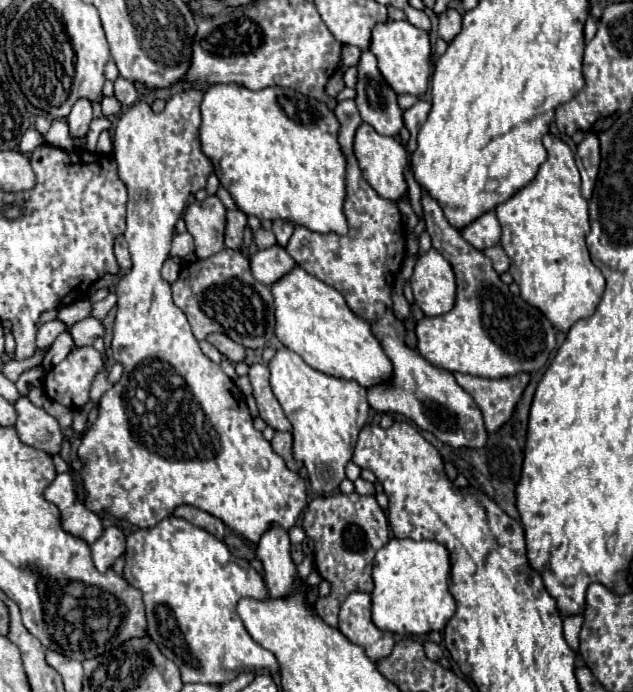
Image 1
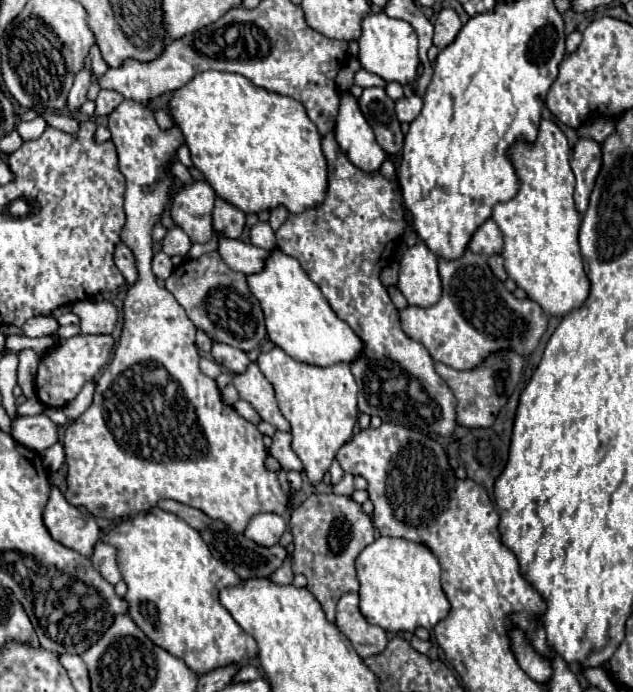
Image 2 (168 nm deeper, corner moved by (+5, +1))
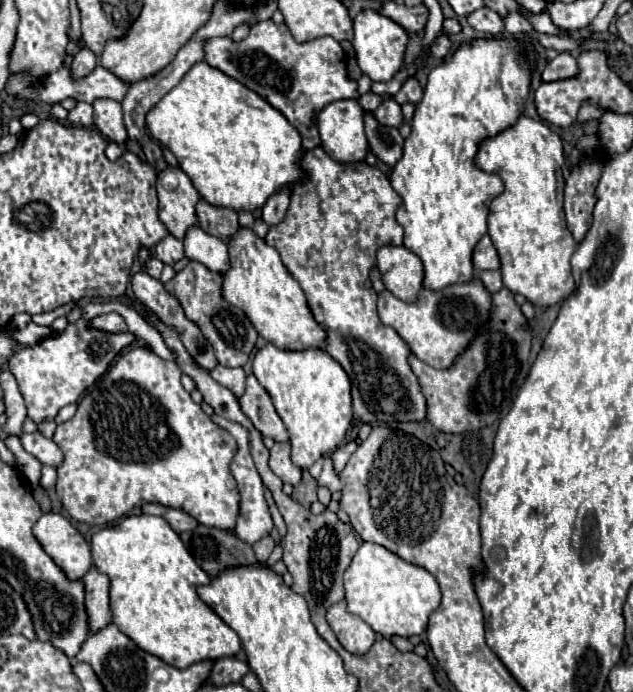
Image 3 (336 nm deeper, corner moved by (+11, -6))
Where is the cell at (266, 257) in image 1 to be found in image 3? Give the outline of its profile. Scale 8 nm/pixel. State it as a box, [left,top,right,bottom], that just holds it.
[183,226,229,274]

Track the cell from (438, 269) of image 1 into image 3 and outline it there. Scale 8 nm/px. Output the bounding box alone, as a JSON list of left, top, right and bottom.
[377,246,423,302]

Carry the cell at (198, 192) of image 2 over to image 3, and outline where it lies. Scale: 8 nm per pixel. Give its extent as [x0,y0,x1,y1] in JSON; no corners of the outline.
[157,166,199,240]

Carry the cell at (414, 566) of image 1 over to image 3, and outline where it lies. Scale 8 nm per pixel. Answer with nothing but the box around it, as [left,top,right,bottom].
[345,542,441,638]

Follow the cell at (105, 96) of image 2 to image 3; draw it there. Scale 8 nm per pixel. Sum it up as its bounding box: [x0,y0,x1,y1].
[67,102,93,126]

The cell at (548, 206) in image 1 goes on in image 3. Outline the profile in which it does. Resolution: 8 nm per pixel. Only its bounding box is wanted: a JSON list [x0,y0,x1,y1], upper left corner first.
[475,114,577,308]

